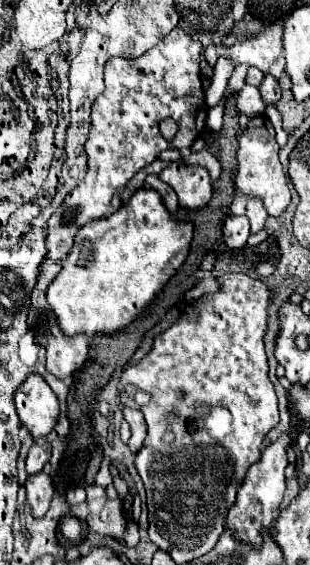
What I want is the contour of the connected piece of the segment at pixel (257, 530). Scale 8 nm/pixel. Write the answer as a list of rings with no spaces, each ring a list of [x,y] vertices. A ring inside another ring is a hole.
[[[289,429],[287,433],[283,433],[275,443],[271,443],[259,463],[251,465],[247,471],[247,477],[243,481],[243,485],[237,491],[237,503],[235,507],[231,507],[231,511],[227,513],[227,529],[231,529],[235,533],[237,541],[247,541],[251,545],[261,545],[261,531],[265,527],[271,527],[275,513],[279,511],[279,505],[283,501],[283,491],[285,491],[285,467],[287,467],[287,449],[293,445],[293,431]]]

